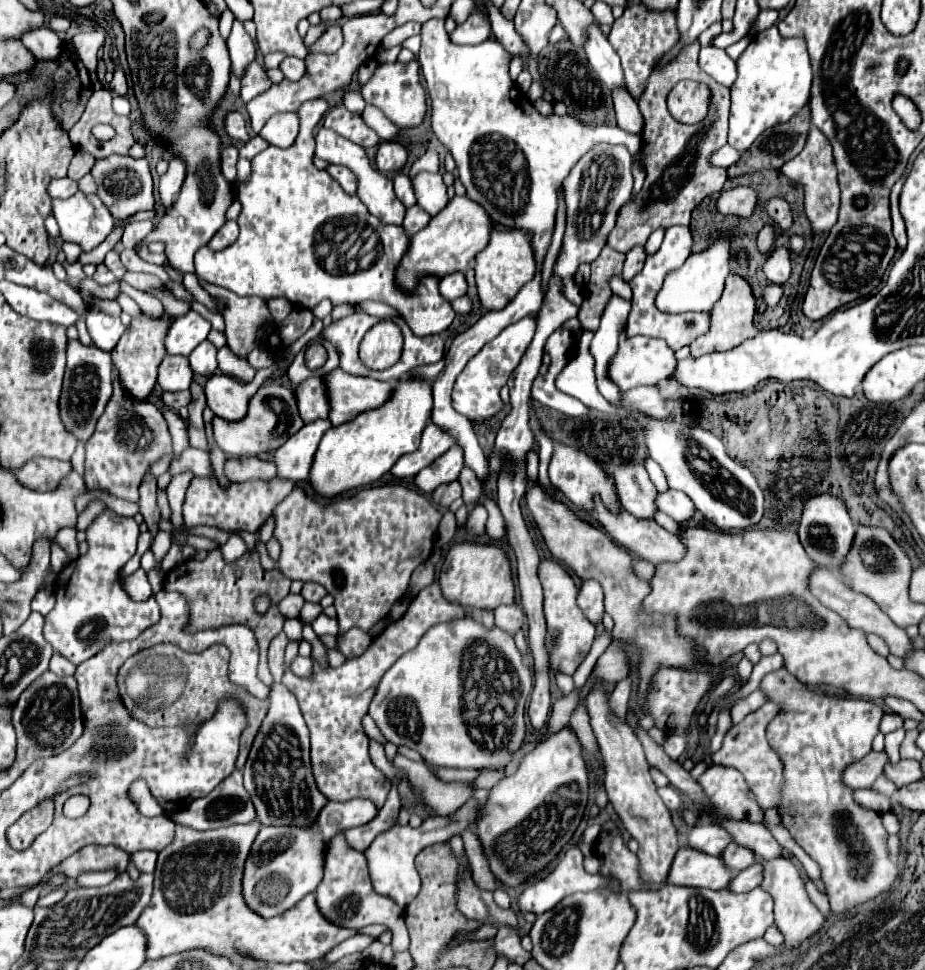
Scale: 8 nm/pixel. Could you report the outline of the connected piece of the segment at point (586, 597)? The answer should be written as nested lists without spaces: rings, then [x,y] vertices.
[[[586,580],[580,588],[580,594],[578,594],[578,606],[592,624],[602,622],[602,616],[604,616],[602,600],[604,600],[604,596],[602,596],[600,584],[594,580]]]

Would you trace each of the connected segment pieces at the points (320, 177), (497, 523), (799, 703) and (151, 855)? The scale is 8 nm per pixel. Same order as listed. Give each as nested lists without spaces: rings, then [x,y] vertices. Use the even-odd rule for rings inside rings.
[[[322,98],[304,102],[298,110],[300,134],[296,142],[286,150],[268,146],[264,152],[252,158],[252,172],[250,172],[248,182],[240,182],[240,180],[234,182],[234,200],[242,204],[242,210],[238,216],[240,236],[230,248],[224,248],[220,252],[209,250],[208,246],[200,248],[194,256],[198,278],[224,286],[236,292],[238,296],[260,296],[264,300],[282,296],[300,308],[314,308],[324,298],[330,298],[334,306],[344,304],[344,302],[356,306],[364,300],[386,302],[400,312],[400,316],[408,322],[414,334],[426,336],[426,334],[444,332],[452,324],[456,314],[450,302],[446,302],[438,294],[436,276],[426,276],[416,288],[416,292],[412,294],[404,294],[402,290],[396,288],[394,272],[402,258],[402,252],[406,252],[410,244],[402,226],[386,226],[384,222],[378,222],[378,218],[374,218],[366,210],[366,206],[362,206],[360,198],[346,196],[346,192],[328,172],[322,172],[314,166],[312,162],[314,146],[316,146],[314,128],[318,126],[326,110],[328,110],[328,104]],[[358,248],[372,248],[372,252],[366,254],[370,258],[374,256],[368,268],[360,266],[362,252],[358,252]]]
[[[488,498],[486,500],[486,510],[488,510],[488,522],[486,522],[486,534],[492,538],[492,540],[504,540],[506,538],[506,526],[504,526],[504,518],[500,514],[500,508],[498,504]]]
[[[786,668],[766,674],[760,688],[772,702],[778,702],[782,706],[782,712],[768,726],[768,742],[770,746],[774,746],[774,750],[780,754],[784,762],[786,782],[782,790],[782,802],[778,806],[782,814],[782,824],[788,828],[792,838],[820,864],[822,880],[826,884],[826,894],[830,898],[830,908],[840,914],[846,908],[854,908],[882,892],[888,892],[898,878],[898,866],[890,860],[886,848],[888,834],[882,826],[880,814],[860,808],[852,800],[852,790],[846,790],[846,786],[838,782],[838,774],[842,774],[842,770],[850,762],[856,762],[872,752],[872,740],[880,732],[880,720],[886,714],[886,708],[872,700],[840,698],[840,696],[828,696],[822,692],[808,690],[792,674],[788,674]],[[852,828],[860,844],[858,852],[852,846],[854,844],[852,836],[848,836]]]
[[[140,850],[140,852],[134,852],[130,854],[130,860],[138,866],[140,872],[154,872],[156,868],[156,852],[152,850]]]

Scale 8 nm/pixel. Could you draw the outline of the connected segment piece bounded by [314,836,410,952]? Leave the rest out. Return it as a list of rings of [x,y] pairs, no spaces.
[[[334,836],[326,846],[324,878],[318,884],[314,896],[316,896],[318,910],[328,922],[342,926],[342,928],[354,928],[354,930],[368,926],[368,924],[384,924],[394,934],[392,948],[396,952],[408,950],[410,940],[408,940],[408,932],[404,926],[404,910],[400,906],[394,906],[391,898],[382,898],[380,894],[374,892],[374,888],[370,886],[364,854],[358,850],[350,850],[350,846],[346,846],[346,840],[342,836]]]

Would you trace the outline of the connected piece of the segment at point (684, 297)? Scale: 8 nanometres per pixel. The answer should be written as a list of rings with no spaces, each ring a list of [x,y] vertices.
[[[726,230],[722,234],[716,234],[712,238],[712,244],[706,250],[702,250],[700,254],[688,256],[688,260],[680,268],[670,270],[666,274],[664,284],[654,300],[656,308],[668,314],[680,314],[680,312],[690,312],[690,310],[708,312],[710,306],[718,302],[724,290],[724,280],[730,272],[730,260],[732,260],[732,236],[730,236],[730,230]]]

